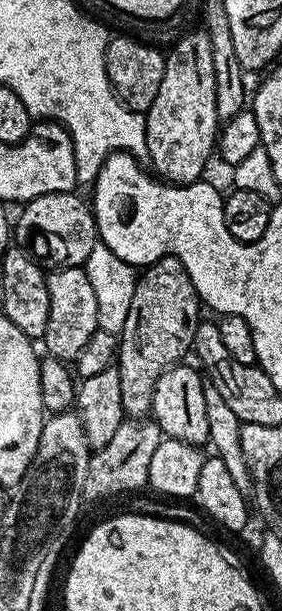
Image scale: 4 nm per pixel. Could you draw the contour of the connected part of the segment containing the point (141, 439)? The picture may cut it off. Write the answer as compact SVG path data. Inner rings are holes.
M126 419L118 427L114 439L89 456L84 480L84 497L96 501L99 497L112 497L115 493L132 493L148 485L150 458L158 451L162 434L151 419Z

